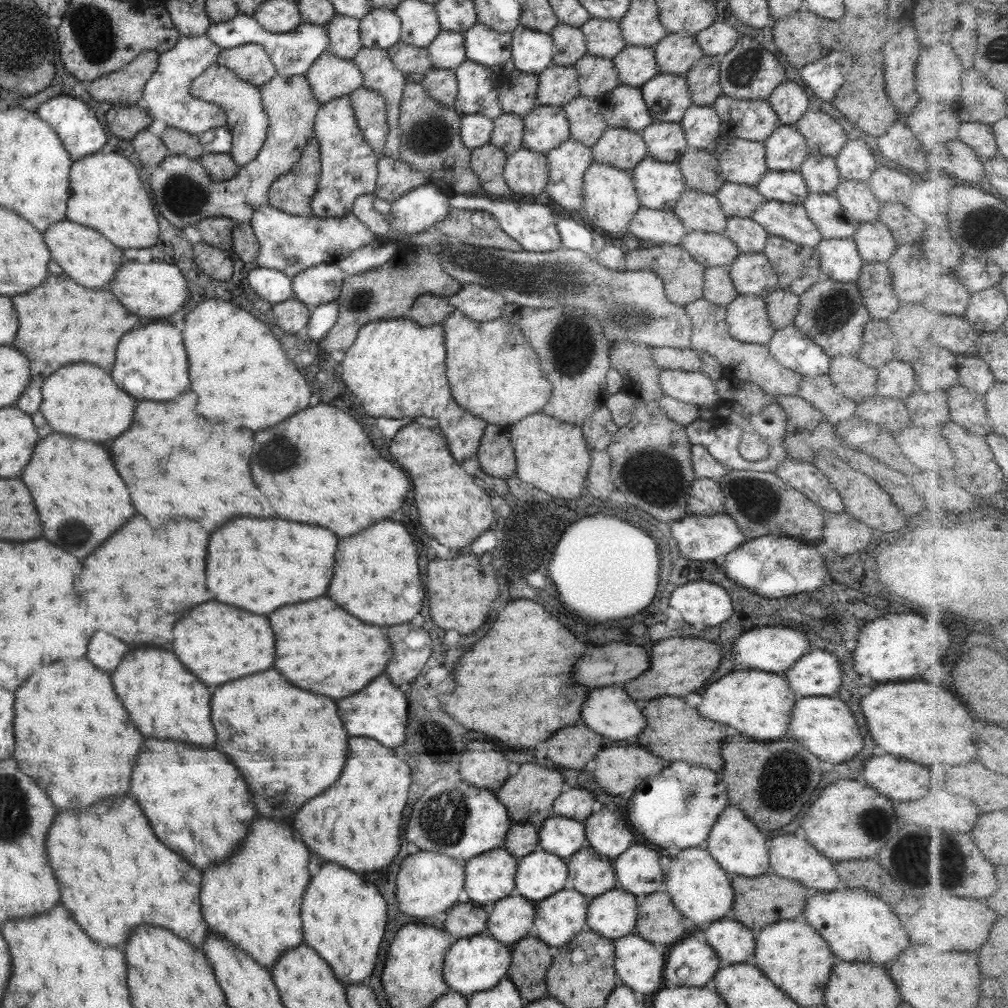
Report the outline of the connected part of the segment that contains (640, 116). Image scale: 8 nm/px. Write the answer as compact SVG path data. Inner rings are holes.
M617 85L599 99L601 114L607 127L641 132L655 122L650 116L639 87Z

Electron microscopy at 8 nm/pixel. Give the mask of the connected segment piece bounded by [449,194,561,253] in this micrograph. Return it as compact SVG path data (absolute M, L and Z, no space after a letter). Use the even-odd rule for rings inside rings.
M475 194L453 195L449 198L449 208L489 213L497 220L501 230L521 245L523 251L536 253L557 251L561 238L555 228L558 218L555 216L555 212L559 212L559 210L555 210L547 204L508 201L505 196L499 198L501 200L489 200L487 196L477 197Z

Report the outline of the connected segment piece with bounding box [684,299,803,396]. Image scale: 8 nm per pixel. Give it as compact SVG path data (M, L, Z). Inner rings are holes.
M698 299L684 307L684 311L690 318L691 326L691 349L699 352L707 352L707 355L717 358L722 366L730 365L733 374L741 380L748 380L771 395L794 396L799 388L799 383L803 377L795 371L777 364L769 354L766 345L754 345L753 343L739 342L733 339L727 332L729 326L726 322L725 306L713 305L707 300Z

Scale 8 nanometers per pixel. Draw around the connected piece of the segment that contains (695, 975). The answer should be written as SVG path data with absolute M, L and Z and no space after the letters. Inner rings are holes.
M685 937L683 942L674 944L669 950L668 956L665 956L662 978L663 984L667 988L675 986L699 986L710 984L713 974L719 968L719 959L717 953L705 942L697 942L692 937ZM687 966L689 975L685 979L679 979L675 976L675 970Z

